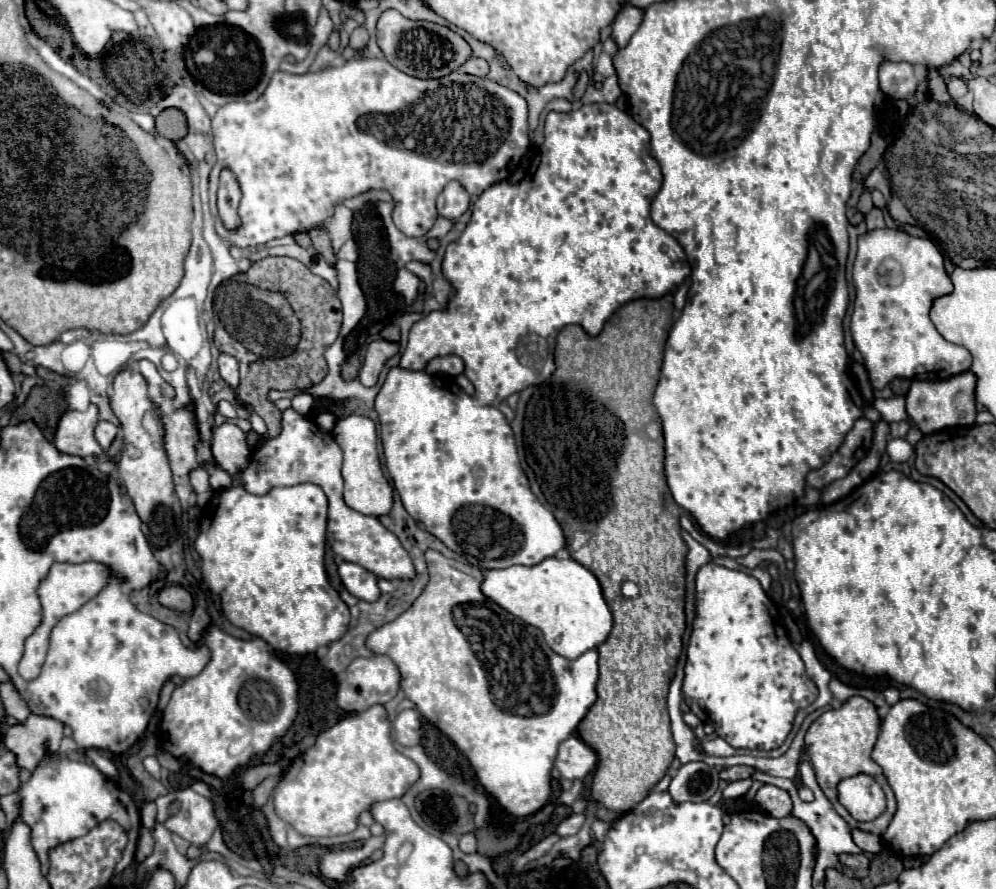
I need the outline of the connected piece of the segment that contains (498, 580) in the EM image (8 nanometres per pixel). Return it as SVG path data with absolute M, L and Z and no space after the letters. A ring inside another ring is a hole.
M547 558L535 566L509 566L503 570L485 572L481 590L501 608L539 628L547 646L569 660L579 658L591 648L607 640L613 628L613 616L603 598L599 580L591 570L569 560Z

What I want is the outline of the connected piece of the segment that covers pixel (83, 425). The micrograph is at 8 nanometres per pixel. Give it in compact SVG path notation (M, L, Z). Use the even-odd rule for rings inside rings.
M89 406L85 412L69 410L61 416L57 432L55 432L55 446L59 452L75 454L75 456L99 456L103 450L97 444L93 430L98 422L98 408Z

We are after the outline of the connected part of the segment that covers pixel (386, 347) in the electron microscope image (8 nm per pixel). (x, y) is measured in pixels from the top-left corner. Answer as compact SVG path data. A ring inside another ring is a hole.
M373 340L373 342L369 344L369 348L367 348L365 362L363 362L363 368L361 368L361 372L359 372L359 380L361 380L365 386L375 386L383 364L385 364L391 356L395 356L397 352L399 352L399 342Z

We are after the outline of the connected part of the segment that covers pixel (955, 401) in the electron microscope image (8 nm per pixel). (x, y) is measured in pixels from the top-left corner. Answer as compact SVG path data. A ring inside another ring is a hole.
M971 370L941 382L915 380L907 392L907 414L923 434L931 434L931 432L953 428L953 426L973 426L975 414L977 414L975 386L977 386L977 376Z

